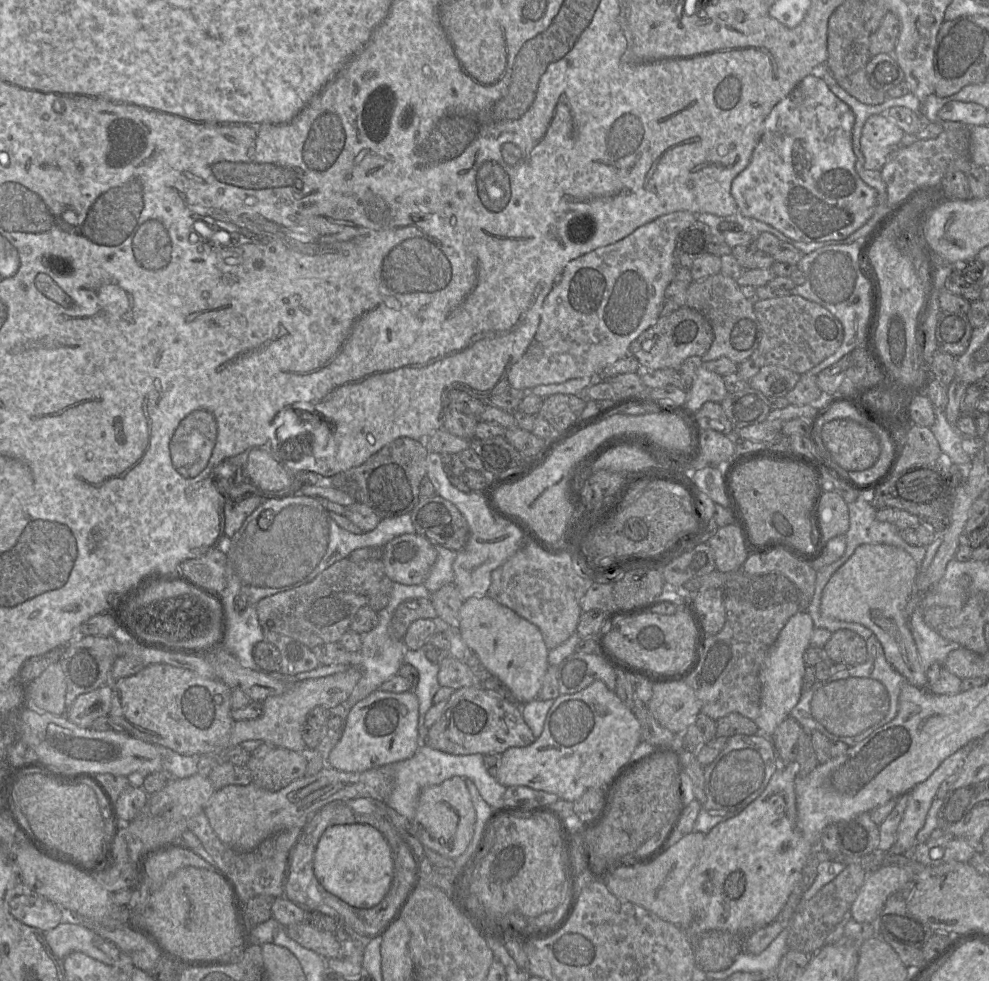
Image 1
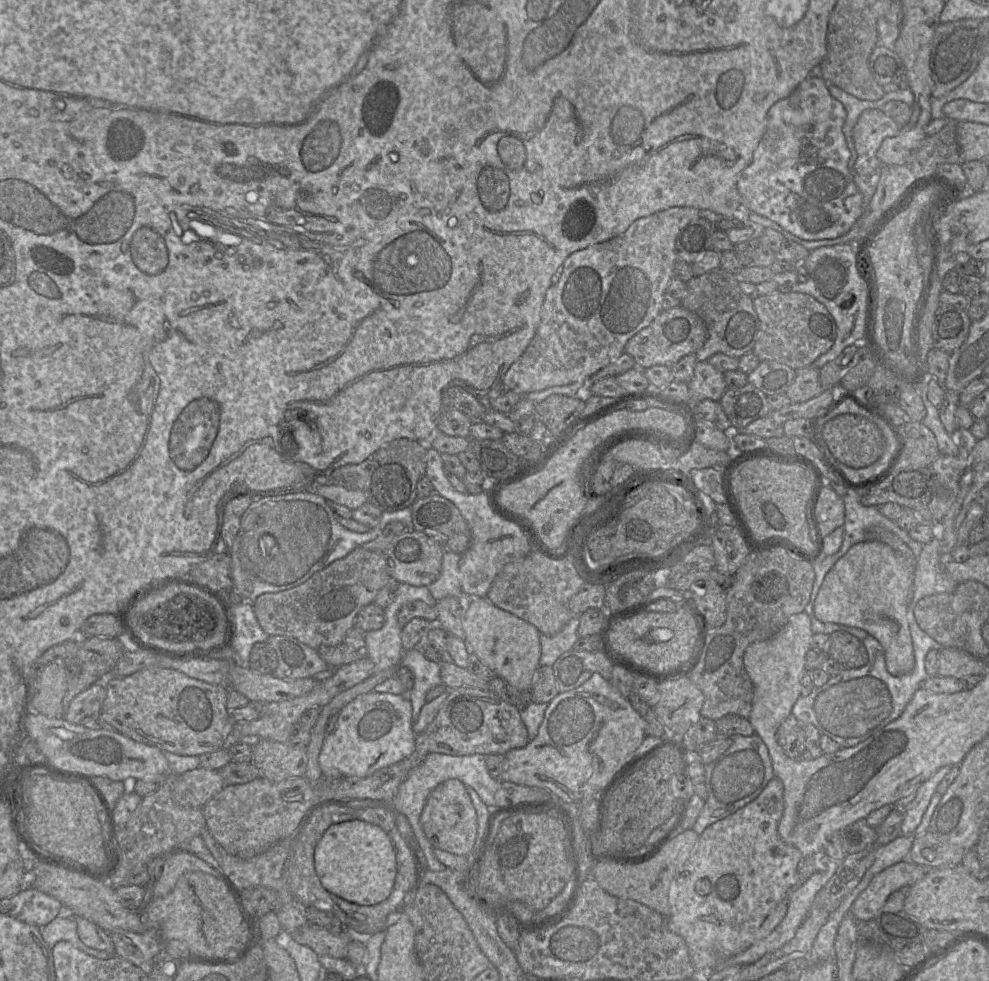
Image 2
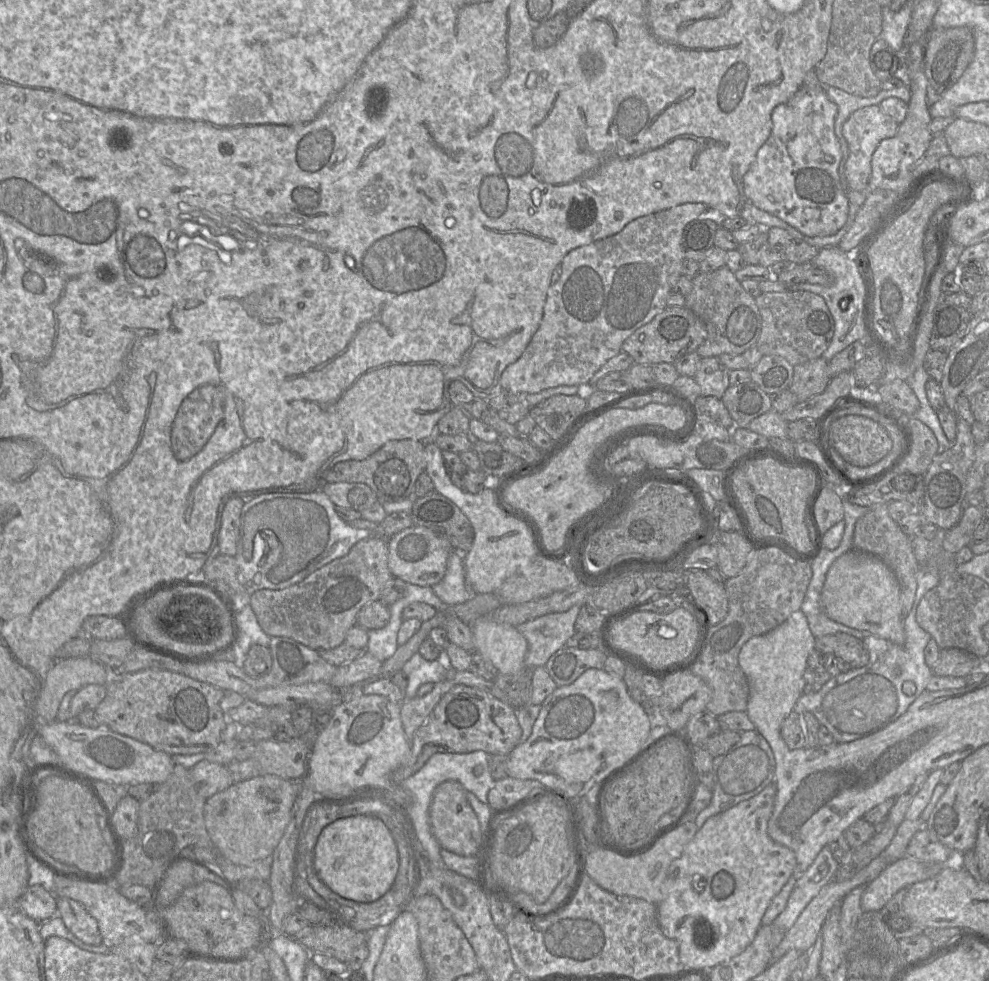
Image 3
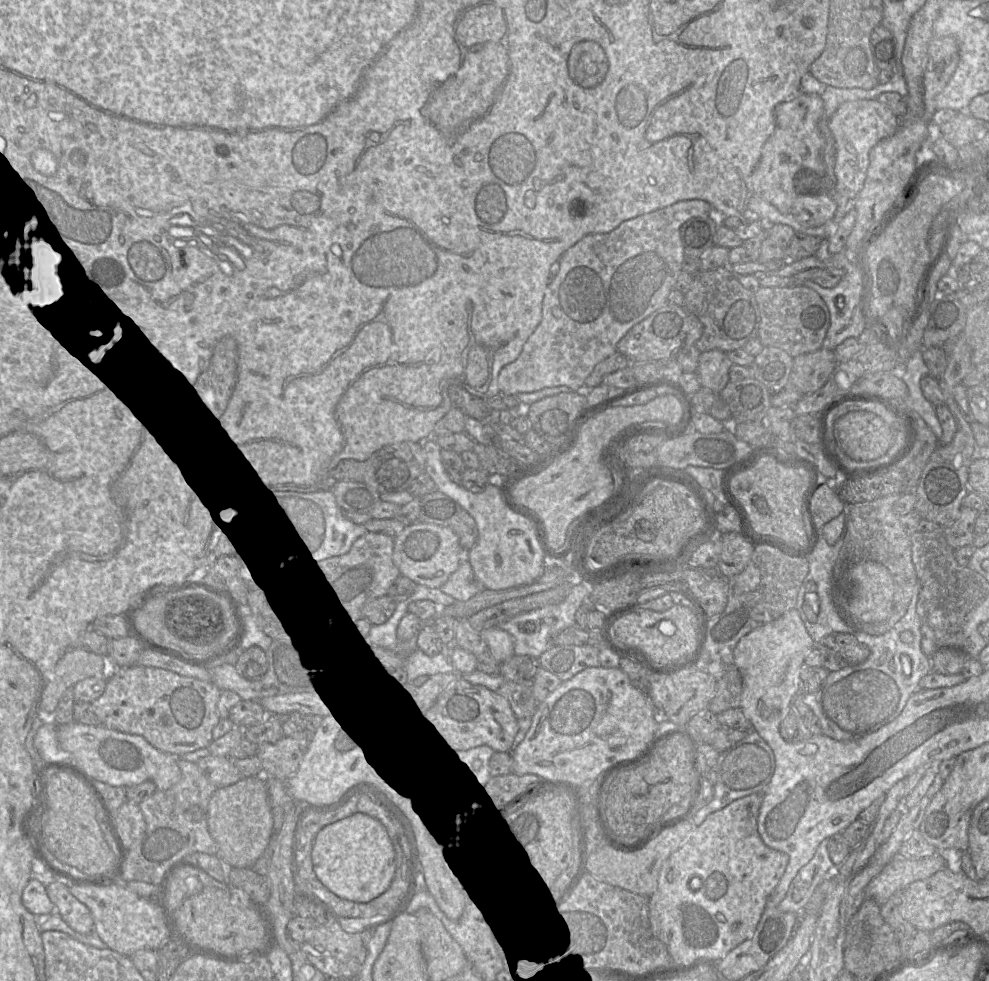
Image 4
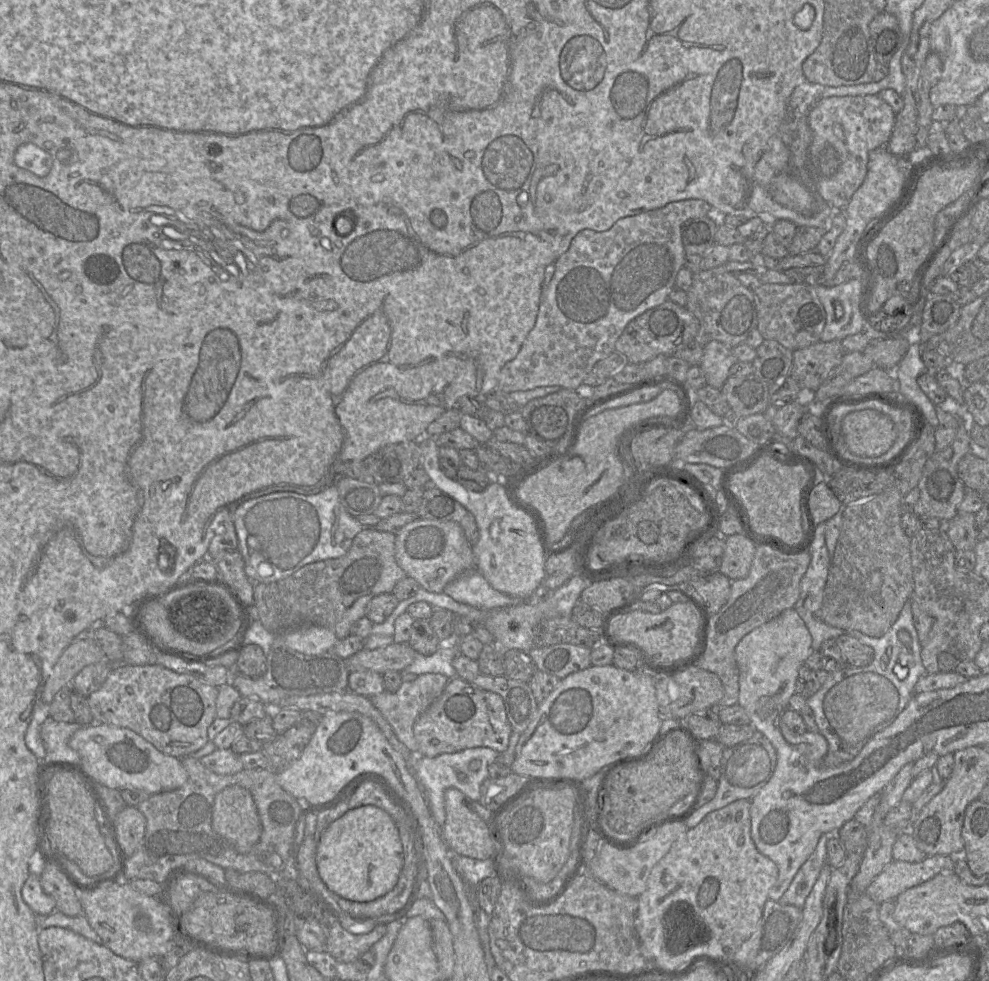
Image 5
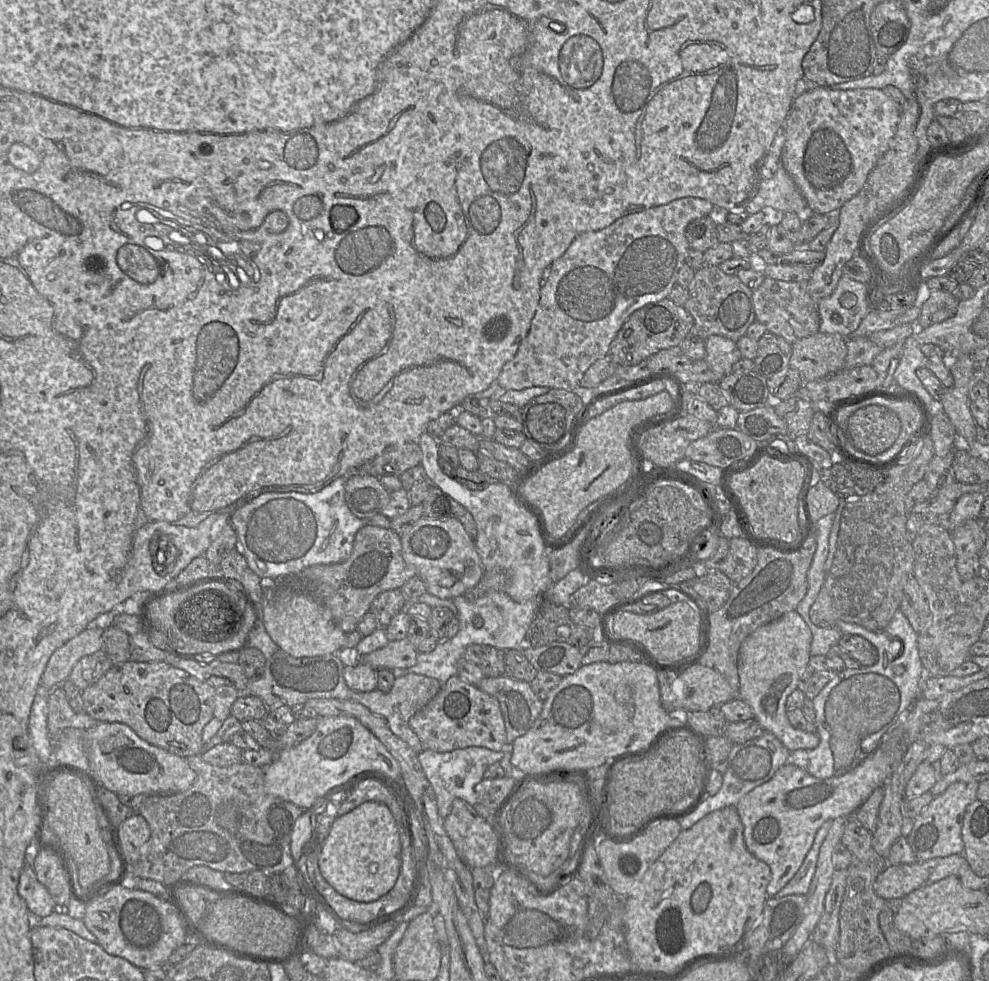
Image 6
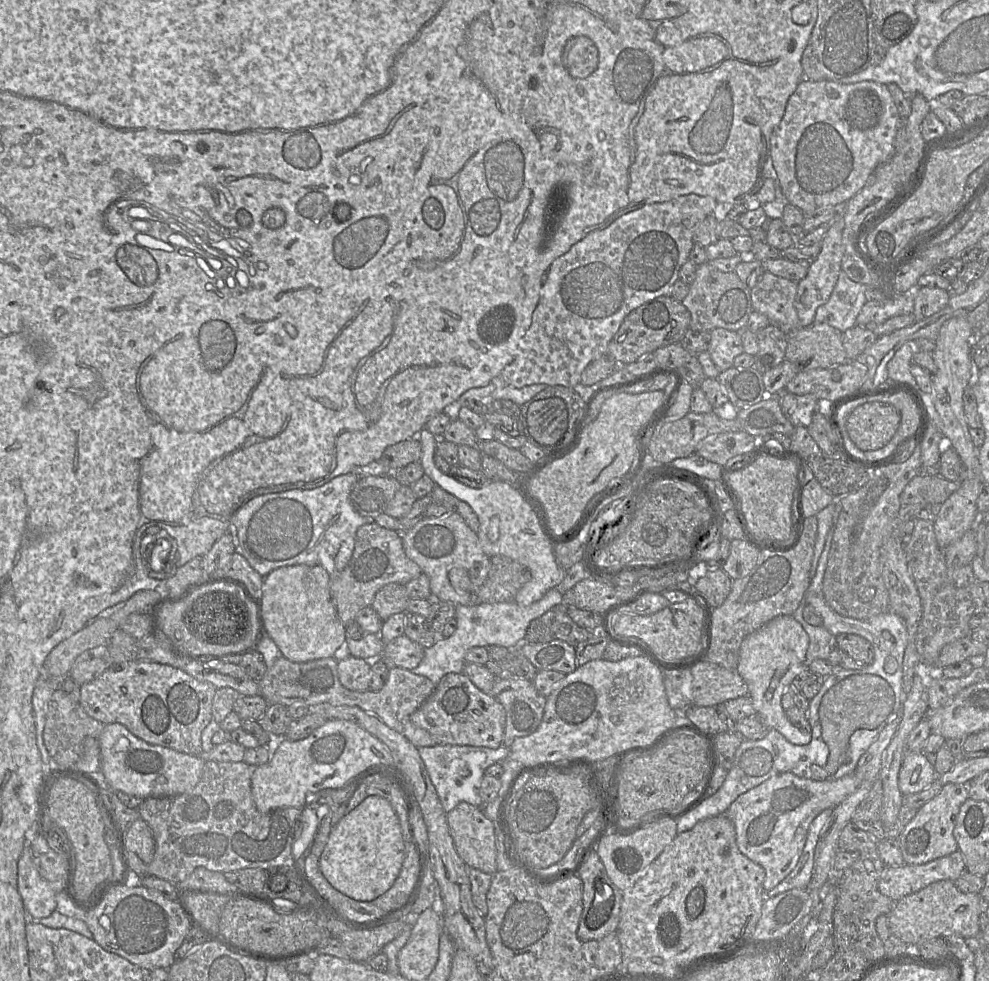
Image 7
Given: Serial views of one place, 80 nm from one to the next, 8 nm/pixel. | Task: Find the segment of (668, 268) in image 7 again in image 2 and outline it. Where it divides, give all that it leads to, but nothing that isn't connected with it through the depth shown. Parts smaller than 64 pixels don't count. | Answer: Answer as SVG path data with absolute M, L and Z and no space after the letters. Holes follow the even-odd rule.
M671 207L649 216L635 220L622 234L605 242L591 245L585 249L570 254L560 268L557 281L551 284L546 291L544 303L541 310L541 322L530 344L524 353L509 367L503 378L504 390L514 391L522 396L531 392L542 391L553 386L563 386L575 382L587 382L602 368L616 361L624 352L628 340L643 328L647 327L663 310L662 301L666 289L674 277L674 268L677 263L676 238L680 231L692 220L700 217L700 210L694 207Z

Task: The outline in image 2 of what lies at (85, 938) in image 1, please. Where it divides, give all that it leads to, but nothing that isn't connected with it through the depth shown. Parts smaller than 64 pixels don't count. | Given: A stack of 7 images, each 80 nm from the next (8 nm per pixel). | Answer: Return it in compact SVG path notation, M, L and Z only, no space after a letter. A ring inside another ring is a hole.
M56 917L47 925L39 928L42 939L50 949L59 941L67 941L77 949L98 959L107 960L116 956L115 954L86 946L78 936L77 923L74 917Z

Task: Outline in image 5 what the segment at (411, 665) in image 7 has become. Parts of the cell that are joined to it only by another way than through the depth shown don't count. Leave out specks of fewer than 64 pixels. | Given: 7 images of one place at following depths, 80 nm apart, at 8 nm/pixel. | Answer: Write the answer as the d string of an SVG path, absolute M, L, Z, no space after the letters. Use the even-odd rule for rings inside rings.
M392 642L386 647L375 650L363 649L344 661L349 672L369 670L383 675L387 671L403 671L413 662L415 653L416 652L409 646L408 643Z

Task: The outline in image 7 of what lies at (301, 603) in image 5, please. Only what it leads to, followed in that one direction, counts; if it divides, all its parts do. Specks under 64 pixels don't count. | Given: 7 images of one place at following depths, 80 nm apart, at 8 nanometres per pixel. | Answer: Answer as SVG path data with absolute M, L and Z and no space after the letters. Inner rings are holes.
M367 521L356 532L355 547L348 565L337 575L331 575L329 590L339 619L344 625L356 620L358 612L372 604L376 593L384 586L397 583L405 585L422 573L404 551L399 531Z

